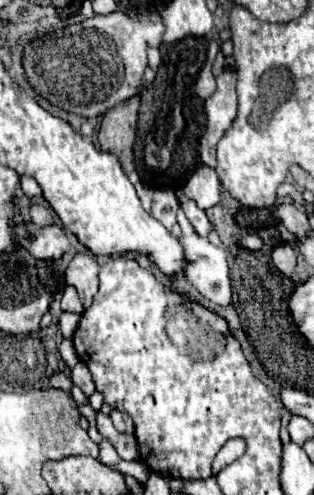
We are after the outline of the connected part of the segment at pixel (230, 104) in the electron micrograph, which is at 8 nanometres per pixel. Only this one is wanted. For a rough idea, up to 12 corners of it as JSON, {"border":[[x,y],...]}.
{"border":[[226,70],[204,102],[208,124],[200,160],[216,166],[216,144],[232,126],[238,104],[236,72]]}

